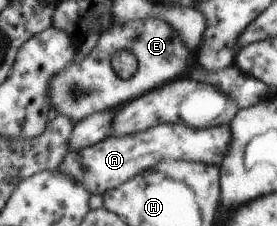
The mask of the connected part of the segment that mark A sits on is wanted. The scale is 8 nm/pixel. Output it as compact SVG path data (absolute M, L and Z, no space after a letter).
M160 124L156 128L146 130L144 134L108 136L96 145L81 151L70 149L56 170L86 187L91 196L103 195L104 192L118 188L124 184L124 181L152 168L160 161L192 160L192 162L218 166L226 156L226 148L230 146L230 140L232 140L232 134L228 124L208 128L208 130L188 128L188 134L182 124Z

